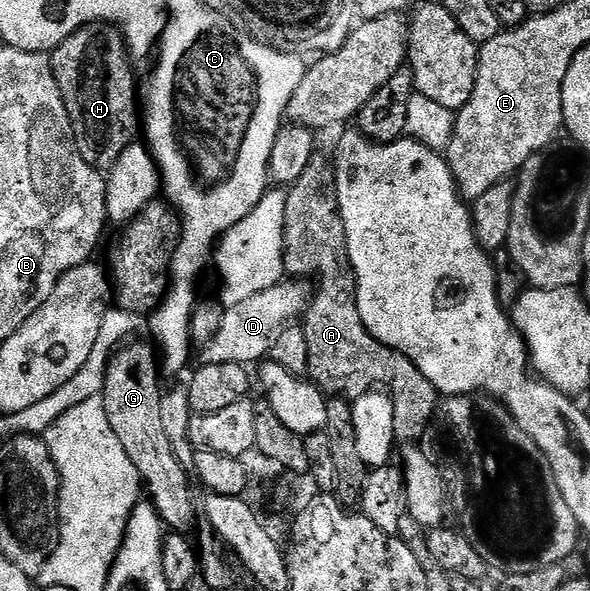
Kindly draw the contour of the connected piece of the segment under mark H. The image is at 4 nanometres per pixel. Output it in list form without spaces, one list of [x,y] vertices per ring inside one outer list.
[[[95,22],[71,34],[50,57],[82,160],[101,172],[111,170],[118,156],[137,141],[136,130],[138,134],[142,126],[138,106],[136,110],[134,59],[123,32],[106,22]]]

